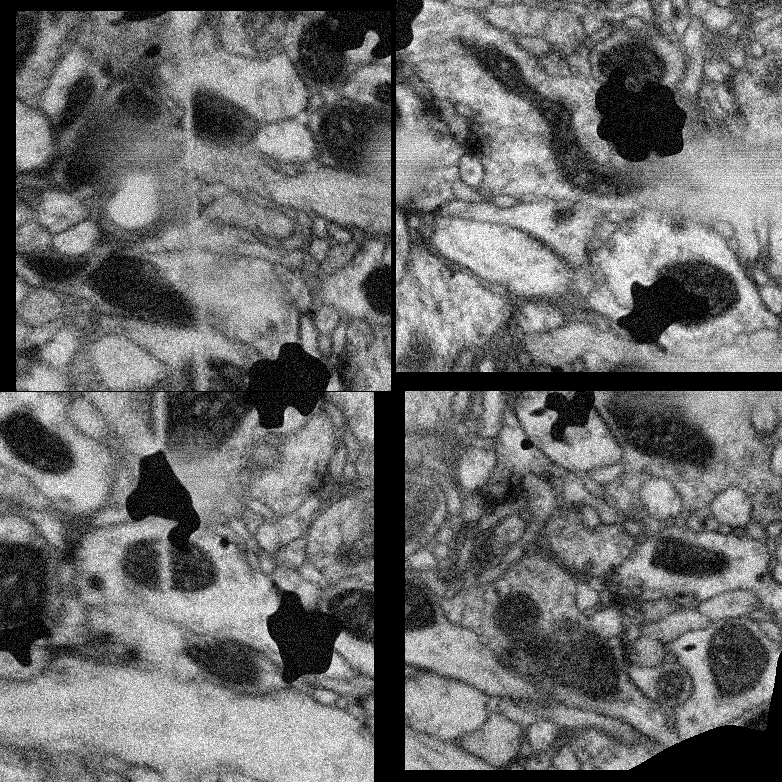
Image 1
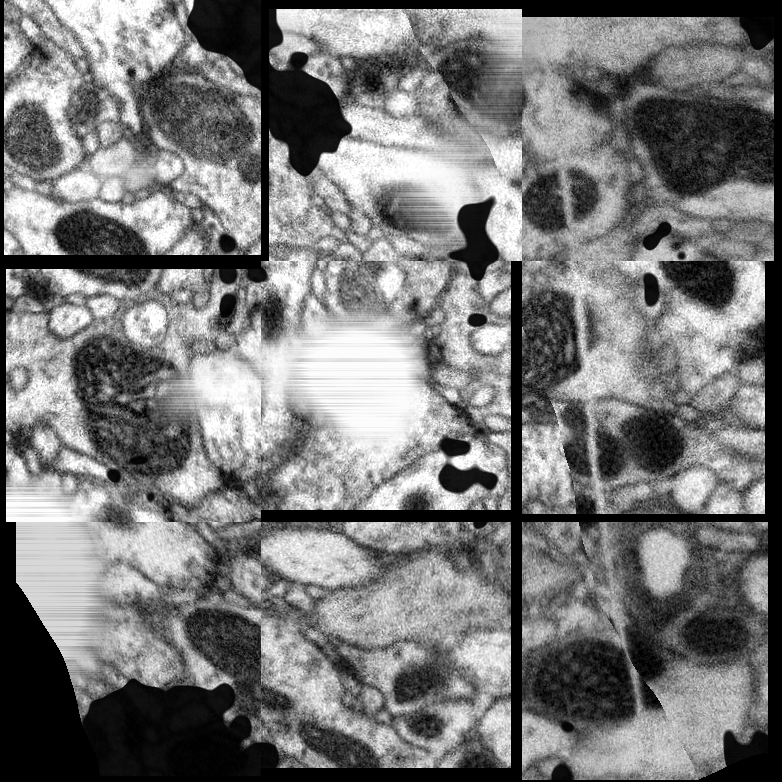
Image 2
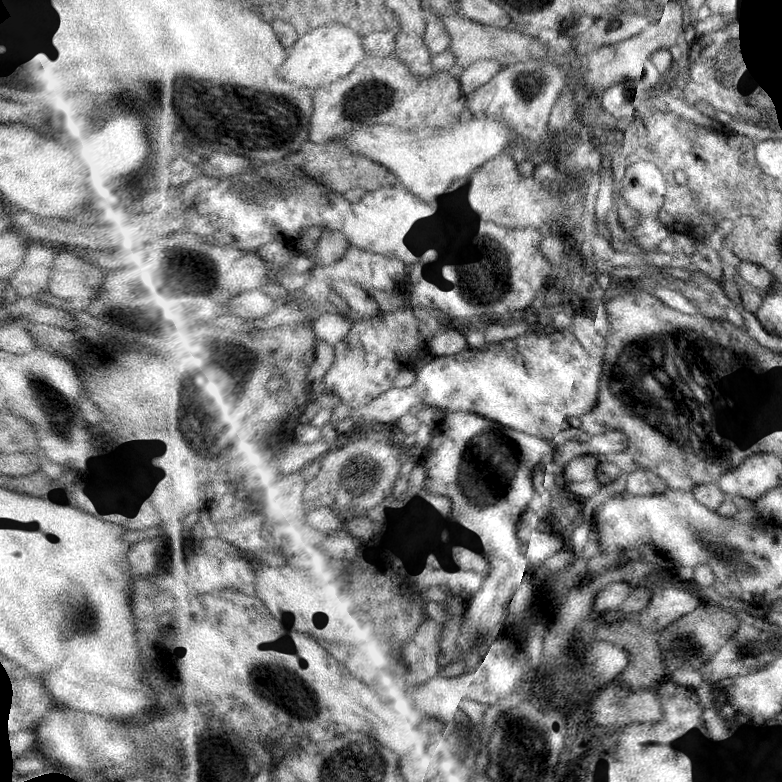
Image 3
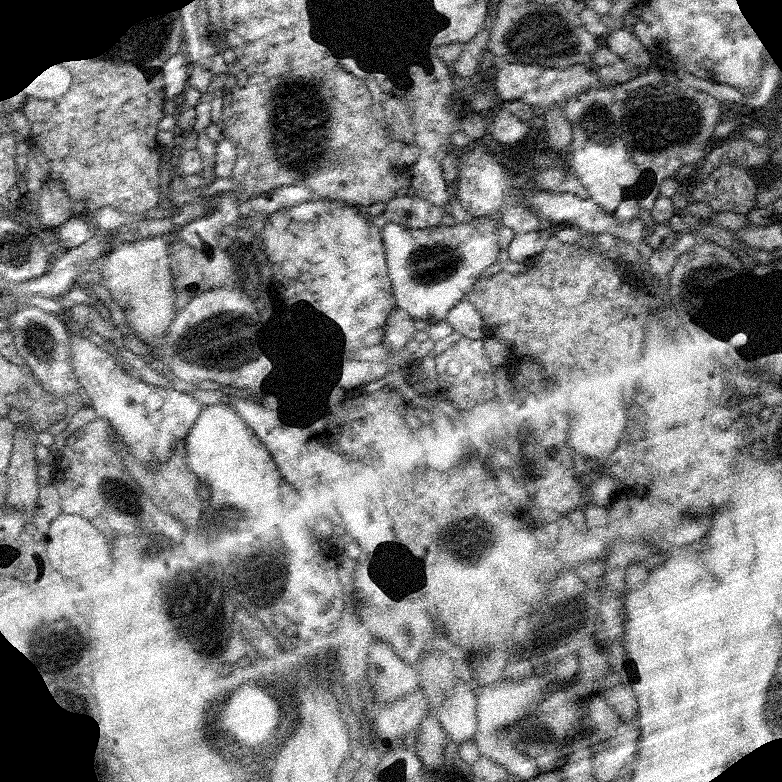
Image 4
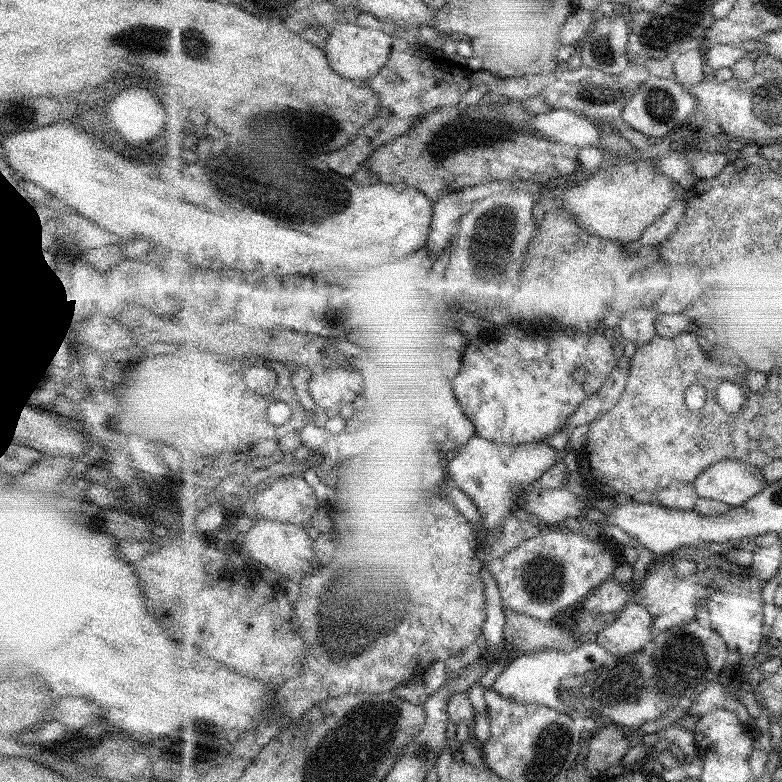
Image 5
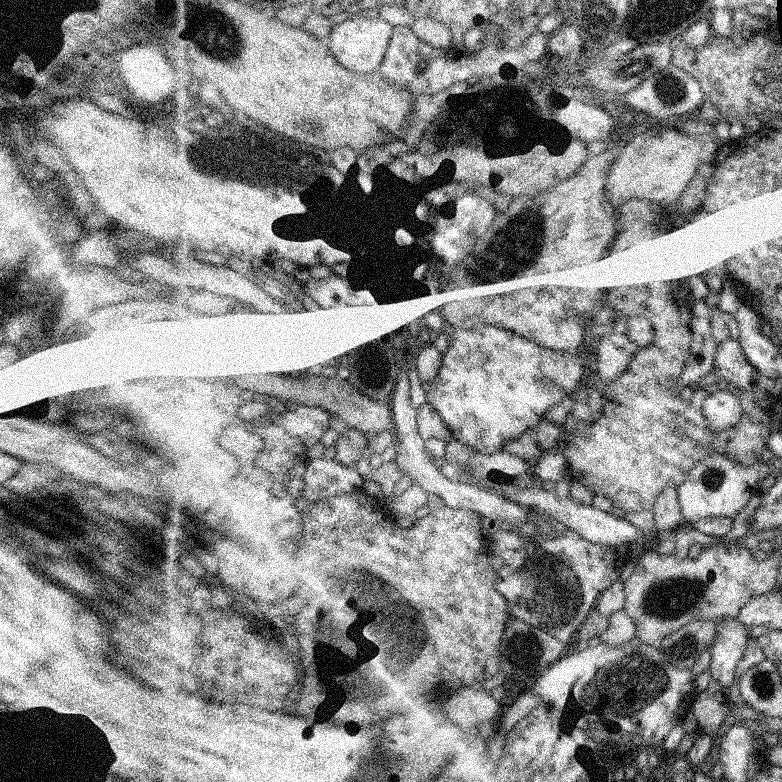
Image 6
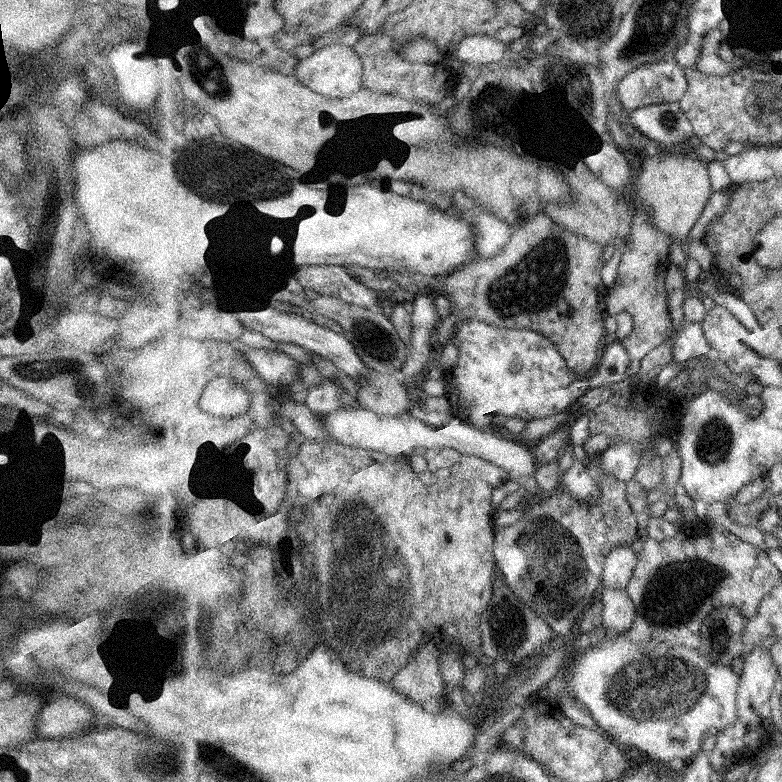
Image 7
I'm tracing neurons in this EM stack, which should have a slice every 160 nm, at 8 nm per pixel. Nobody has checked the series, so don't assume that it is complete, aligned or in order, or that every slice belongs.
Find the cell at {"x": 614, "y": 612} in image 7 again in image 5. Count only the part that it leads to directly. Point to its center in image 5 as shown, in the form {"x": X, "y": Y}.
{"x": 634, "y": 632}

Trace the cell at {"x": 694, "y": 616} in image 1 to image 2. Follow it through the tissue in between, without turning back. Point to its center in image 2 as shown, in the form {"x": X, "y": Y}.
{"x": 113, "y": 161}

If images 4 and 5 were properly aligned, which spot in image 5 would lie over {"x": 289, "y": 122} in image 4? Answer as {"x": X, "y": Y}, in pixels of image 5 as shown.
{"x": 685, "y": 404}

